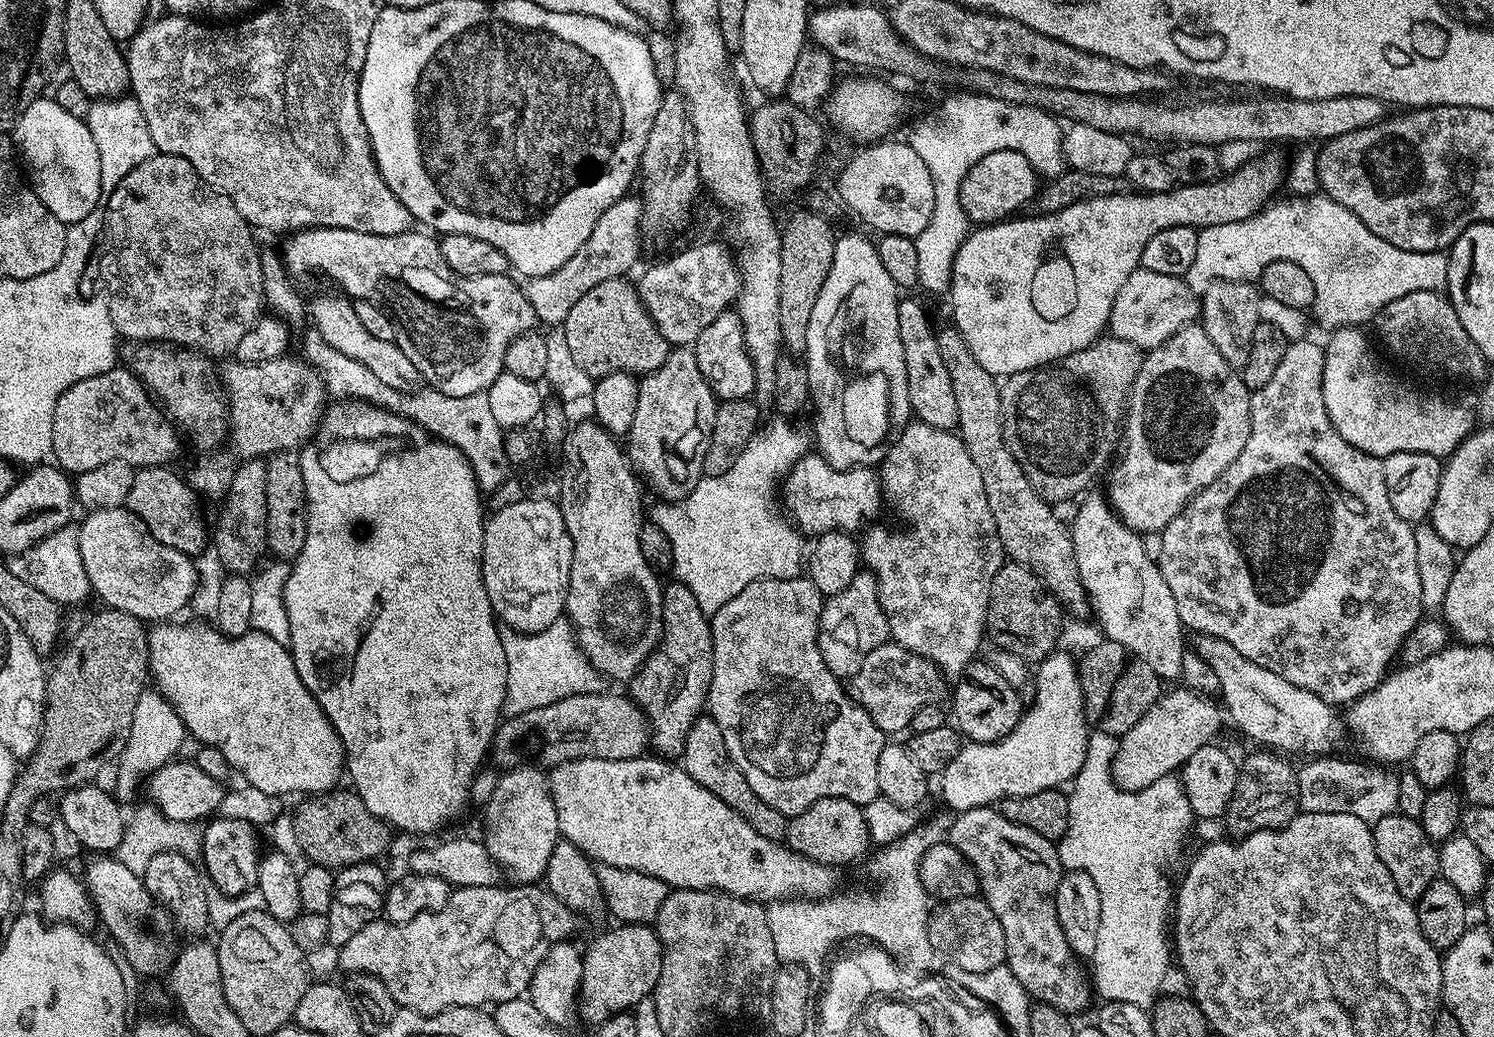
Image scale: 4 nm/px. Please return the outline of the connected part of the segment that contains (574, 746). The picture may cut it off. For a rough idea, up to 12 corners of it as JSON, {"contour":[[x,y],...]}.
{"contour":[[574,694],[501,719],[496,768],[551,770],[650,748],[627,695]]}

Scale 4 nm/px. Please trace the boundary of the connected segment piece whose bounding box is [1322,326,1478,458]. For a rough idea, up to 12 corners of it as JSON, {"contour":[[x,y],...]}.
{"contour":[[1359,327],[1324,348],[1322,400],[1350,446],[1447,458],[1476,409],[1391,376]]}

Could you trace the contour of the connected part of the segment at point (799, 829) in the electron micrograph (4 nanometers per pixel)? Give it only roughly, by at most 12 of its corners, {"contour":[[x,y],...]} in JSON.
{"contour":[[822,798],[788,821],[786,843],[841,866],[870,848],[863,807]]}

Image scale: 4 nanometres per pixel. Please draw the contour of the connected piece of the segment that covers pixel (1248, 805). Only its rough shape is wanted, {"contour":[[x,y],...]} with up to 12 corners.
{"contour":[[1256,750],[1236,773],[1233,837],[1284,828],[1301,811],[1297,769]]}

